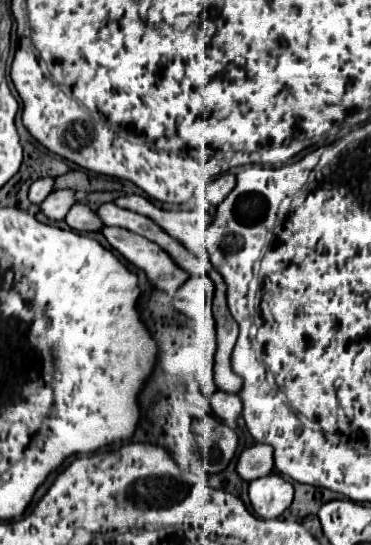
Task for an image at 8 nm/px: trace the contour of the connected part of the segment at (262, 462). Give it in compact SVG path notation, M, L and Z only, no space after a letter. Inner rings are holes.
M254 444L250 448L246 448L236 464L238 474L244 480L254 480L254 478L262 478L268 476L274 468L274 456L272 456L272 446L266 444Z

